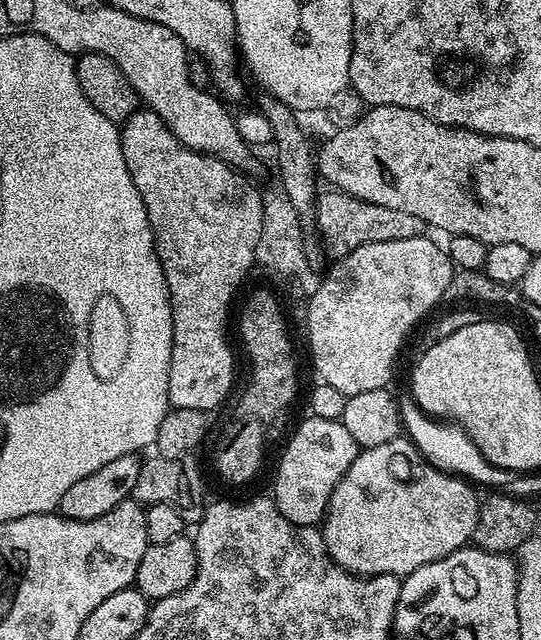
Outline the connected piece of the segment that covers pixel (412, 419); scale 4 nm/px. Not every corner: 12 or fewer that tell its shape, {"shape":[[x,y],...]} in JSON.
{"shape":[[399,402],[404,434],[433,466],[485,489],[518,472],[491,465],[460,427]]}

